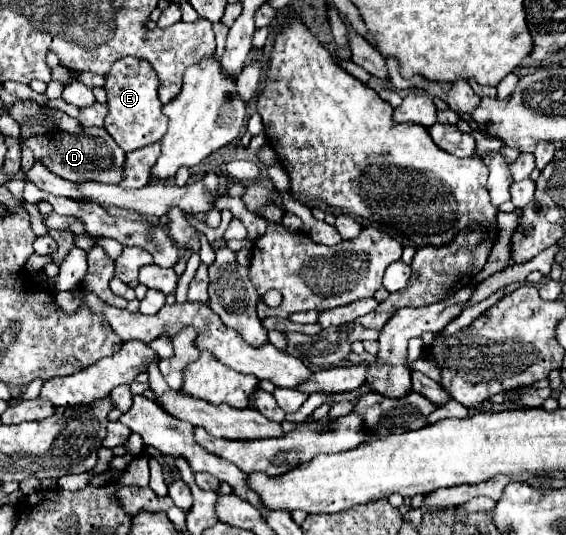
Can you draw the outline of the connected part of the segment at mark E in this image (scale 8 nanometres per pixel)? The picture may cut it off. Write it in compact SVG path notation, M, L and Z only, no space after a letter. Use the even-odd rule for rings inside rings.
M123 57L113 67L111 73L105 79L105 91L107 91L107 105L109 115L105 117L105 129L107 133L121 145L121 149L135 151L139 147L151 145L161 141L161 137L167 131L167 117L163 115L163 103L159 101L159 79L153 67L147 61L141 61L137 57Z

